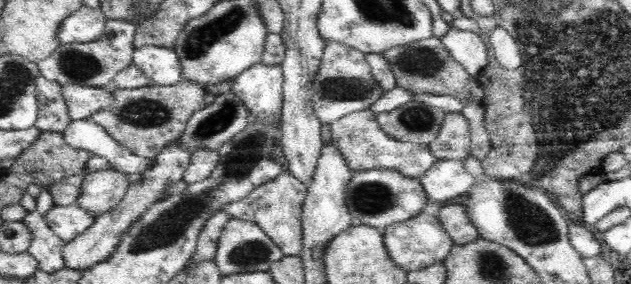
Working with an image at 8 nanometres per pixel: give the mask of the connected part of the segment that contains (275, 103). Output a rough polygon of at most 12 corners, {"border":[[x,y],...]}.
{"border":[[256,64],[230,91],[250,122],[282,125],[283,73]]}

